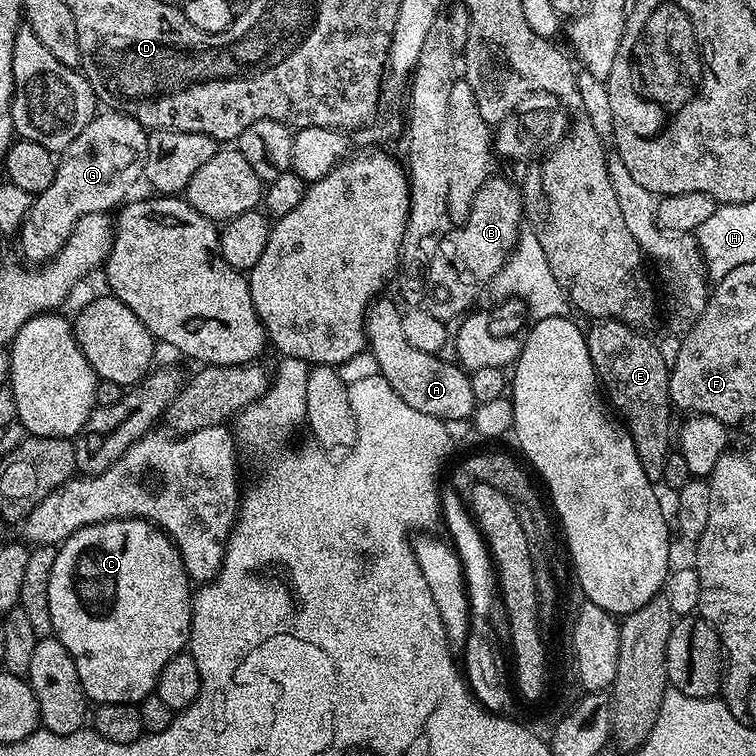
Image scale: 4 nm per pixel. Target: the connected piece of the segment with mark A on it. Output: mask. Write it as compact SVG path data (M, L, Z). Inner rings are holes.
M384 299L372 301L368 307L368 317L364 320L366 348L377 359L379 375L384 376L386 382L394 386L398 398L414 406L414 410L422 410L422 414L430 414L445 422L467 421L477 406L469 373L459 363L451 359L443 360L443 355L423 352L410 346L410 342L406 342L406 330L402 330L404 317L401 309L396 309L394 301Z

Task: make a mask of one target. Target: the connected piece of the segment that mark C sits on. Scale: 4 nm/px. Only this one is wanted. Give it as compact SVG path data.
M107 520L91 524L85 528L79 528L70 538L59 545L54 558L54 570L50 574L50 618L52 619L52 631L56 639L70 650L74 658L74 666L78 666L78 679L82 682L82 690L87 694L93 705L101 704L135 704L153 695L156 691L158 674L170 658L188 648L188 635L192 632L192 597L193 589L190 587L190 577L184 568L180 557L180 551L176 544L164 531L149 522L149 520Z

